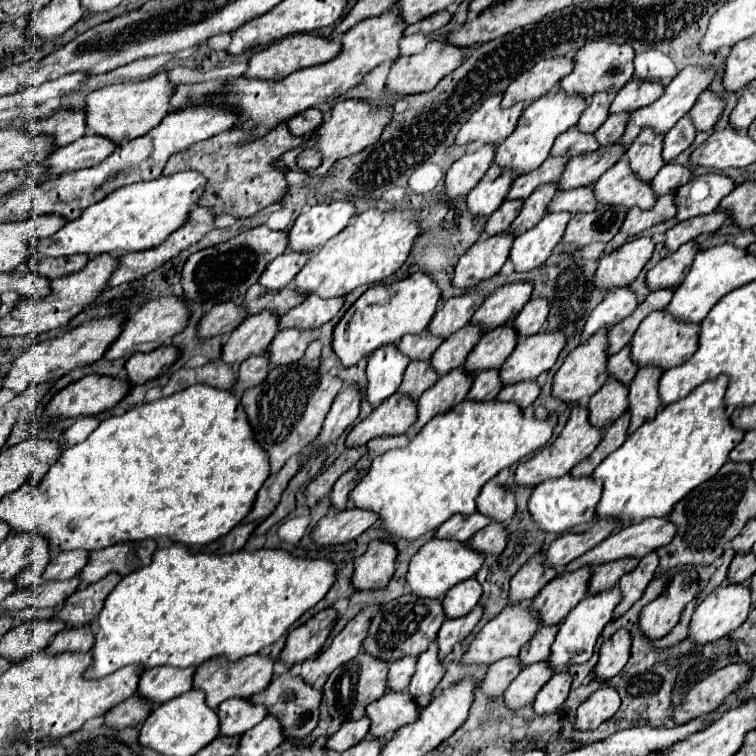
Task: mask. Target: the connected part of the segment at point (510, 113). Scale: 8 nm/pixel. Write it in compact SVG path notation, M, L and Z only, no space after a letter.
M502 95L490 97L480 109L476 109L472 117L464 123L464 127L458 131L454 143L456 145L468 145L470 141L476 141L480 145L502 143L516 129L516 121L524 105L502 109L500 99Z

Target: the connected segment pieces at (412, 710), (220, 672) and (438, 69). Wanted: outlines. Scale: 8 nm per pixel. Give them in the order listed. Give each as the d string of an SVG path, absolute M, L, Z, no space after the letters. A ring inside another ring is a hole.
M388 691L382 699L368 705L366 715L370 719L370 737L384 739L386 735L396 733L400 727L416 721L420 707L408 693Z
M262 655L244 657L244 661L236 661L236 665L232 665L230 661L208 661L206 665L200 665L200 669L196 669L194 679L192 679L192 689L204 691L206 705L212 709L218 709L218 705L226 699L232 699L232 697L250 699L252 695L264 691L268 687L268 683L272 681L272 665L274 665L274 661L270 657L262 657ZM234 667L244 667L244 673Z
M440 35L434 37L426 49L422 53L410 55L410 57L400 57L394 61L394 65L390 67L390 75L386 79L386 87L390 91L398 91L402 95L414 95L414 93L424 93L436 87L436 83L446 77L448 73L452 73L454 69L458 69L466 55L470 53L470 49L456 49L456 45L448 45L446 41L440 41Z

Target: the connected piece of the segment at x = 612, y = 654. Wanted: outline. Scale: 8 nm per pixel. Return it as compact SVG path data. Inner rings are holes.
M620 629L606 643L602 643L598 663L592 671L594 679L600 683L610 681L614 675L622 671L628 657L630 657L630 635L626 629Z

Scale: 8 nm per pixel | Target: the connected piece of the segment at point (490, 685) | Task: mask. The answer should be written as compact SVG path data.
M508 657L508 659L500 659L496 663L492 663L480 683L480 691L490 697L502 697L506 687L514 681L514 677L522 671L522 667L516 663L516 657Z

